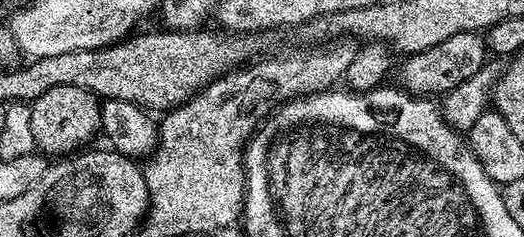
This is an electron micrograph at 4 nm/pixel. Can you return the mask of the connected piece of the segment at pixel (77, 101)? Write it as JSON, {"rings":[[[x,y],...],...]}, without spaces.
{"rings":[[[59,86],[58,88],[50,88],[50,92],[42,92],[42,96],[38,96],[30,106],[35,149],[45,156],[53,156],[52,154],[68,156],[87,147],[91,143],[88,141],[95,134],[97,136],[101,129],[101,103],[101,99],[90,93],[89,90],[74,88],[73,86]]]}

